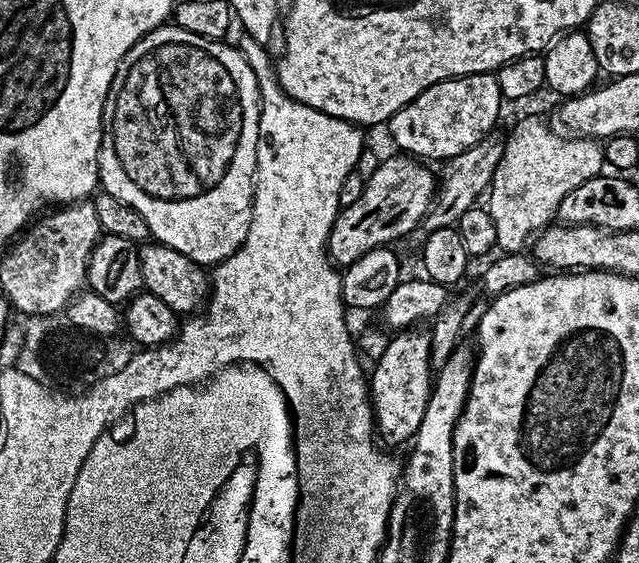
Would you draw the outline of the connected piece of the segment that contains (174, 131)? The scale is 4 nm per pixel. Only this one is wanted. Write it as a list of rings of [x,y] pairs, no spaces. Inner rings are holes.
[[[164,24],[150,30],[119,62],[117,72],[111,81],[107,99],[103,105],[103,139],[99,145],[99,186],[117,200],[131,206],[144,217],[150,230],[150,237],[164,242],[169,248],[177,248],[189,260],[198,262],[204,268],[223,262],[245,240],[251,223],[251,200],[255,181],[255,157],[259,147],[259,80],[256,67],[247,63],[247,57],[234,45],[226,46],[223,40],[197,36],[185,32],[185,28]]]

